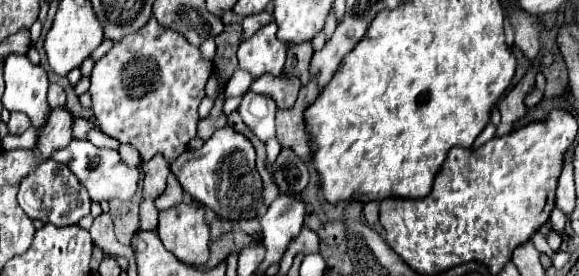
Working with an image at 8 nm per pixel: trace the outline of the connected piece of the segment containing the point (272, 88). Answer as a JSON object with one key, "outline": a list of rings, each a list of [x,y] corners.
{"outline":[[[271,74],[259,76],[259,78],[253,80],[251,86],[249,86],[249,90],[253,90],[253,92],[265,94],[265,96],[269,94],[269,96],[277,102],[279,108],[281,108],[281,100],[287,100],[287,102],[285,102],[287,108],[293,106],[293,100],[297,98],[299,88],[301,88],[299,78],[283,78],[283,76],[273,76],[273,78],[271,78]]]}

